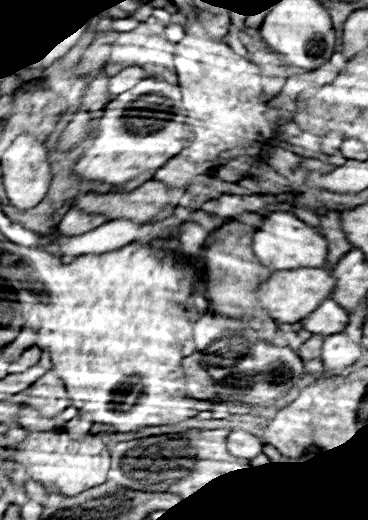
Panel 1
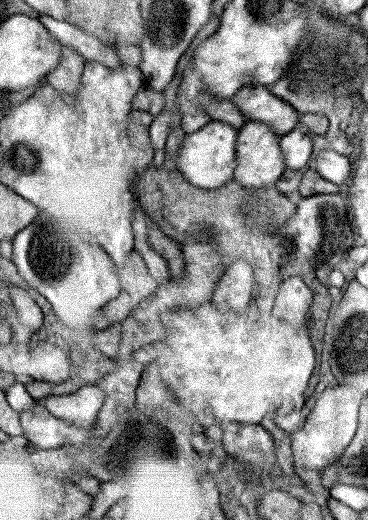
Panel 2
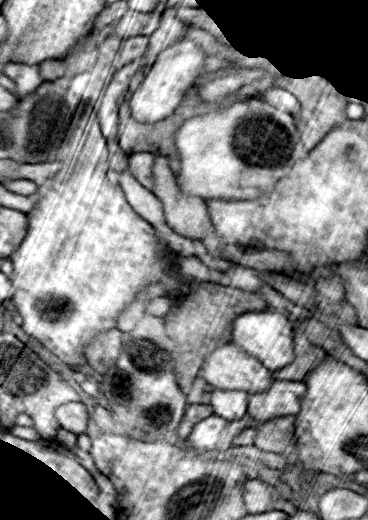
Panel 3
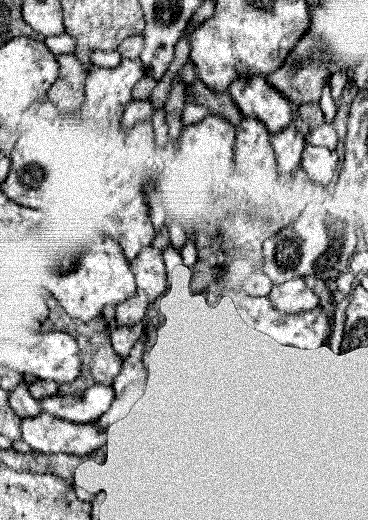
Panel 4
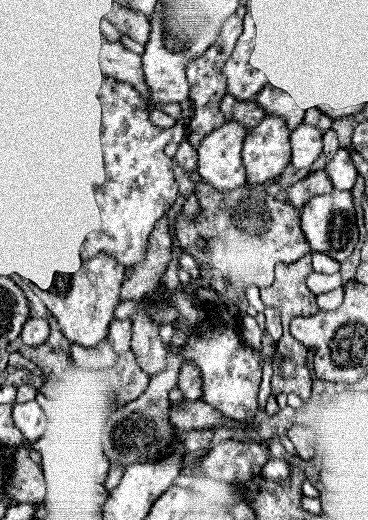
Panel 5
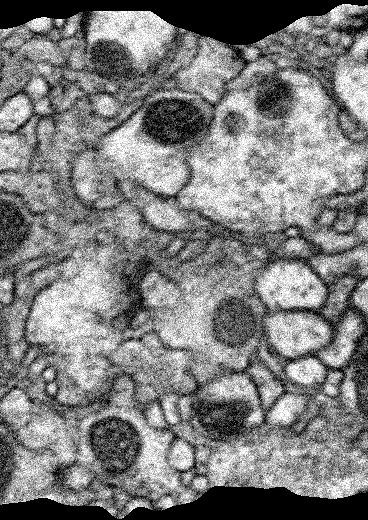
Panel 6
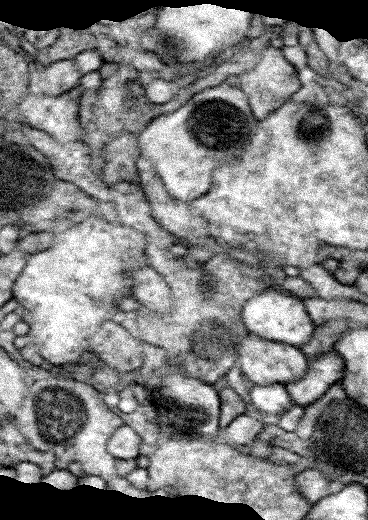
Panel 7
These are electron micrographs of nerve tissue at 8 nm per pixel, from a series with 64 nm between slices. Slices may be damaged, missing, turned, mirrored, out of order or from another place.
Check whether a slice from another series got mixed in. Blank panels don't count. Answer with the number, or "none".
none

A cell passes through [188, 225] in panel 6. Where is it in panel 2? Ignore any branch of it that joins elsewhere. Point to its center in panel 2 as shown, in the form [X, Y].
[136, 283]

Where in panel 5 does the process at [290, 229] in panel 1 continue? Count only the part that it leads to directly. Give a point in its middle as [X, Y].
[219, 165]

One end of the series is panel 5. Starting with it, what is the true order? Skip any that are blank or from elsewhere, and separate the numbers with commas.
5, 6, 7, 2, 4, 3, 1

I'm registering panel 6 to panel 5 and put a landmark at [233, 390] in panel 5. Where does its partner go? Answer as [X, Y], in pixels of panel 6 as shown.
[53, 313]

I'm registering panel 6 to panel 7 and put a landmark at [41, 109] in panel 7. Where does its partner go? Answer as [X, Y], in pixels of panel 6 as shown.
[1, 150]

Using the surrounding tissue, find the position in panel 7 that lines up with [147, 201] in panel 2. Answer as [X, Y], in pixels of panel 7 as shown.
[250, 249]

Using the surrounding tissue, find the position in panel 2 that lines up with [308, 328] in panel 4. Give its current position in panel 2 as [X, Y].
[305, 326]

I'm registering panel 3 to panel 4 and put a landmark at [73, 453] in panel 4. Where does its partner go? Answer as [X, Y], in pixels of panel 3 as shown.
[79, 75]

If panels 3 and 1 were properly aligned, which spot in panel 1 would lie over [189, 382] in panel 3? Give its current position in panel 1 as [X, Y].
[279, 337]

